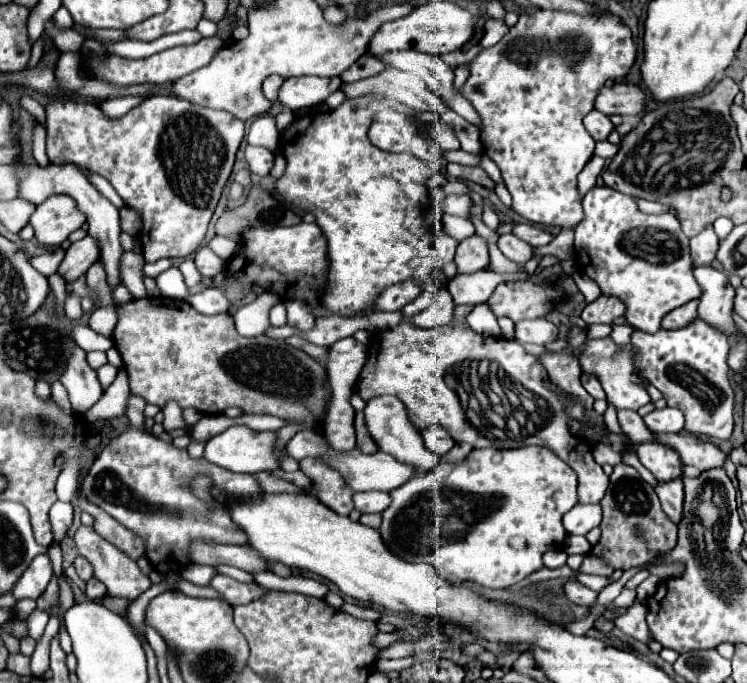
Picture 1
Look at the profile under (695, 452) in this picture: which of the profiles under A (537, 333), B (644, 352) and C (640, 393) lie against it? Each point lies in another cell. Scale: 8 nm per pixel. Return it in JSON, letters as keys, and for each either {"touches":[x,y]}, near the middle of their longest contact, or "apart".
{"A":"apart","B":{"touches":[694,433]},"C":"apart"}

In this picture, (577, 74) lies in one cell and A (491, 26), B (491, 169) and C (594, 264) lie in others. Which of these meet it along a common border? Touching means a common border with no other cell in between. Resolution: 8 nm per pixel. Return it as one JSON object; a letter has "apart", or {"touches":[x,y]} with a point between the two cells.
{"A":{"touches":[498,41]},"B":{"touches":[495,165]},"C":{"touches":[584,213]}}

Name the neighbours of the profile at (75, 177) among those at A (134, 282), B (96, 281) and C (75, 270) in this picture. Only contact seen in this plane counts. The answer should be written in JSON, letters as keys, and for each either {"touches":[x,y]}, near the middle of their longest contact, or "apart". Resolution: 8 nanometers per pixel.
{"A":{"touches":[119,268]},"B":{"touches":[105,270]},"C":{"touches":[97,243]}}

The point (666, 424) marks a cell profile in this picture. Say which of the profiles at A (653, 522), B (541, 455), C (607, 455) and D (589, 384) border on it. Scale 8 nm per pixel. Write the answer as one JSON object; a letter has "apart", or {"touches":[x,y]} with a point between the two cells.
{"A":"apart","B":"apart","C":"apart","D":"apart"}

